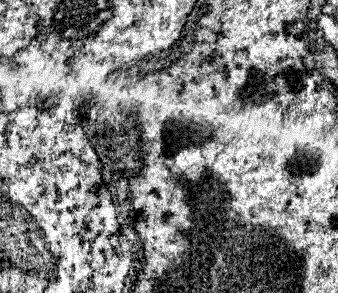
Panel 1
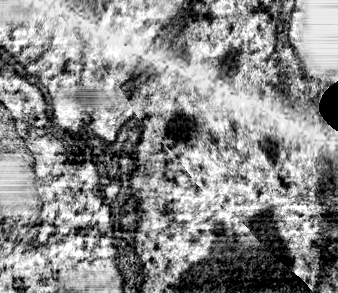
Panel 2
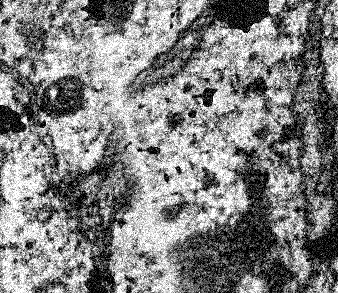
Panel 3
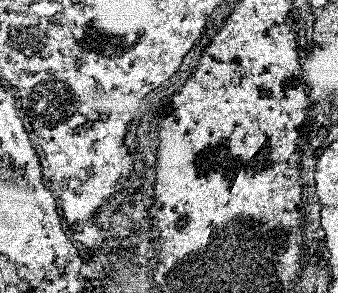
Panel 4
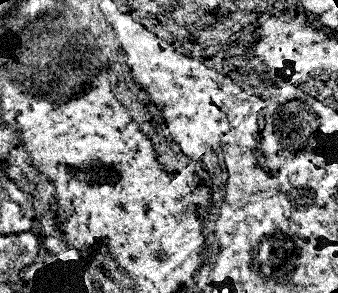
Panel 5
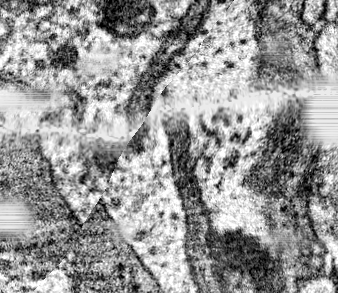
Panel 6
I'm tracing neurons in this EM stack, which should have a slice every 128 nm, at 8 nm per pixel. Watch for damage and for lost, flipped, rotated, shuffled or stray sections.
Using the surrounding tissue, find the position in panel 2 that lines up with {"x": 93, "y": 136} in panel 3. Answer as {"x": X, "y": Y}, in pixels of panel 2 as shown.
{"x": 113, "y": 142}

